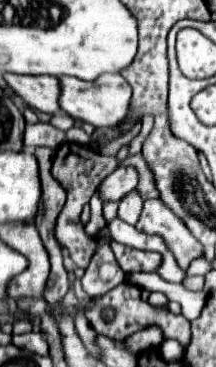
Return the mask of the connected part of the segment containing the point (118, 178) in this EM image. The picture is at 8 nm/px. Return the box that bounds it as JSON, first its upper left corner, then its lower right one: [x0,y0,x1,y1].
[100,165,138,201]

